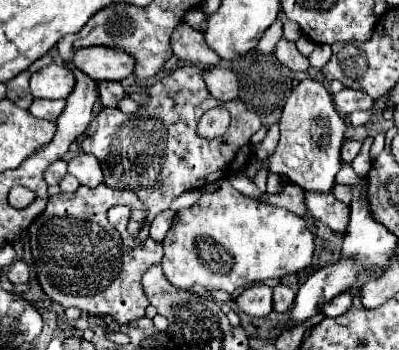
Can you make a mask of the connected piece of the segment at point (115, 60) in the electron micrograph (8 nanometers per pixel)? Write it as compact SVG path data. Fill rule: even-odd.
M108 46L76 50L70 66L82 70L92 80L124 80L134 74L134 58L124 54L124 50Z

